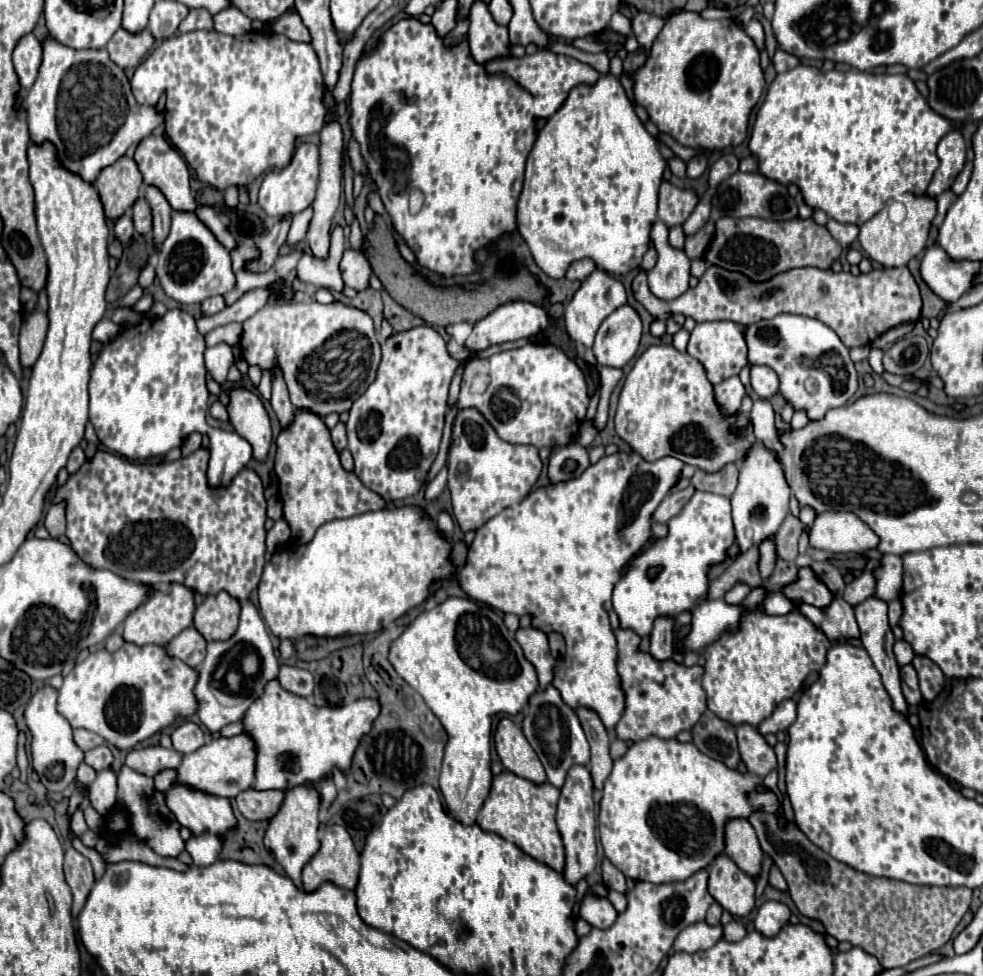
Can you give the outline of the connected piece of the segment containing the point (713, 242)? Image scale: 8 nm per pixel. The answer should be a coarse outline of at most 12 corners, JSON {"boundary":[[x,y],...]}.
{"boundary":[[722,217],[704,261],[754,283],[830,269],[840,243],[812,219]]}

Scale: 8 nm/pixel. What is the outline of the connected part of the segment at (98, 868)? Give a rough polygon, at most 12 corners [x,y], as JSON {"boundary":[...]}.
{"boundary":[[78,839],[72,845],[90,859],[96,879],[102,877],[106,867],[104,859],[94,851],[84,847]]}

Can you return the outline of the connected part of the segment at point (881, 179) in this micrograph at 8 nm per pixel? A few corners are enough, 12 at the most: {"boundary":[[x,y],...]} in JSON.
{"boundary":[[778,73],[748,149],[862,225],[956,125],[908,75]]}

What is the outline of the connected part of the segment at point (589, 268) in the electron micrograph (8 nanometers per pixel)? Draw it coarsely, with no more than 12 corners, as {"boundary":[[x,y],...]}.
{"boundary":[[580,259],[570,265],[566,279],[582,281],[596,269],[590,259]]}

